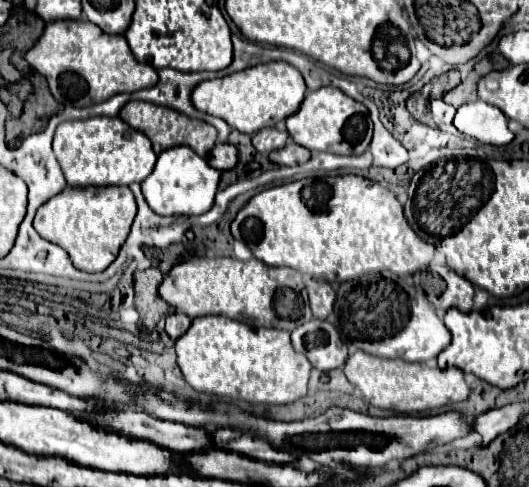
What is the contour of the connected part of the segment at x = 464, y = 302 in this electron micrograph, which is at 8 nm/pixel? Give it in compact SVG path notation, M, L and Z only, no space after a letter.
M438 267L436 275L442 277L442 281L446 283L446 289L436 297L438 299L436 305L440 309L456 307L456 309L468 313L472 309L472 297L474 297L472 283L446 267Z

